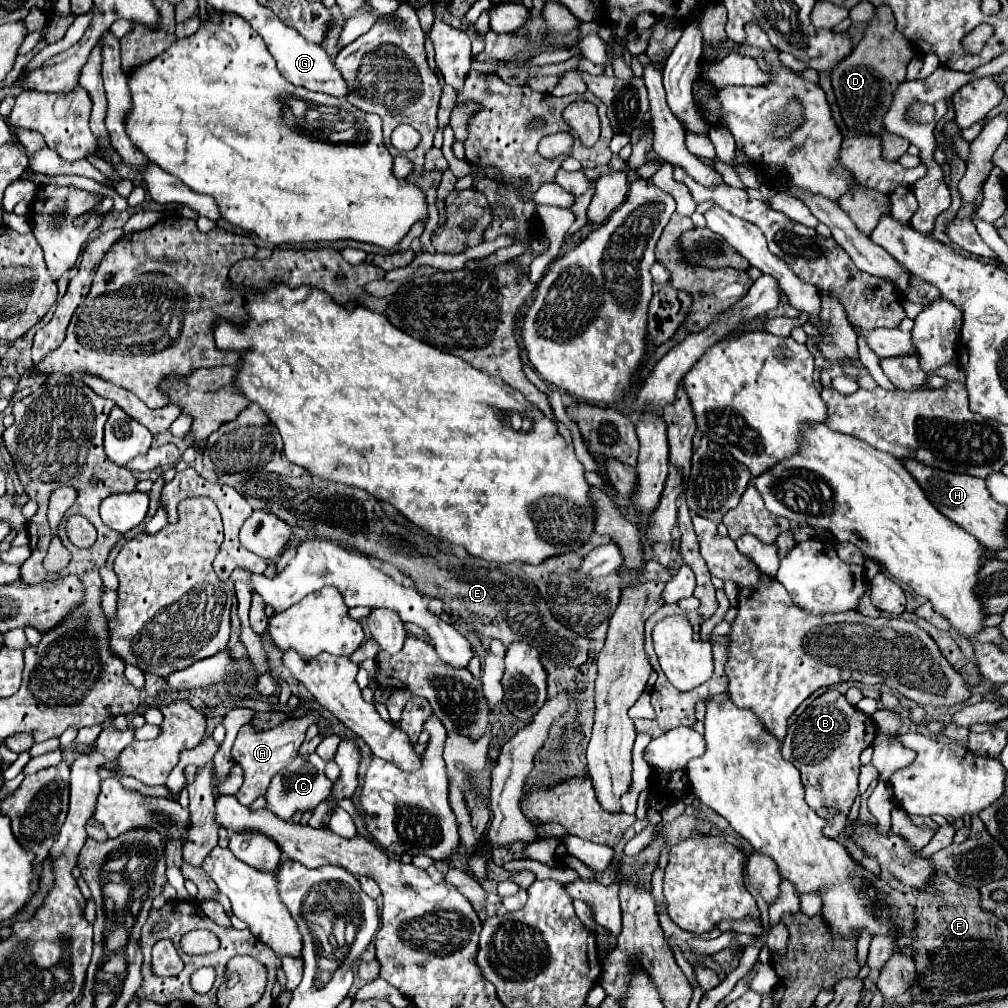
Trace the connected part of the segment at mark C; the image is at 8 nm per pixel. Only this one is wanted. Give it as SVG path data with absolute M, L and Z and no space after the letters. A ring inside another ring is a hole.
M316 753L296 757L290 763L290 767L286 767L286 771L278 771L278 775L274 775L274 779L270 781L270 787L264 795L266 809L274 813L278 819L290 821L298 811L304 813L304 811L316 809L316 805L330 795L330 787L332 787L332 781L324 775L324 761Z

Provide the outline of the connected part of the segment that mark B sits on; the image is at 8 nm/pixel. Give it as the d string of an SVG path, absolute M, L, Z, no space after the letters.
M828 689L814 699L812 705L806 707L806 711L796 719L796 723L788 727L788 733L782 741L784 759L802 771L804 783L822 789L822 805L830 811L824 835L830 839L836 839L844 831L848 811L858 795L858 775L862 767L860 753L870 747L874 739L874 721L860 709L852 707L836 689Z

